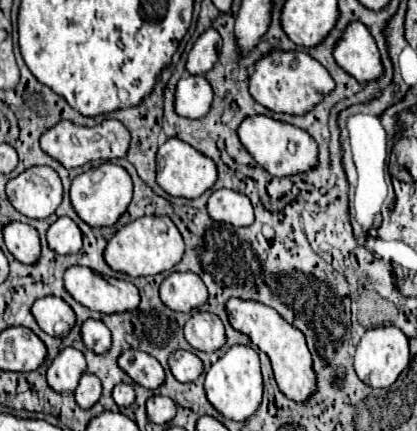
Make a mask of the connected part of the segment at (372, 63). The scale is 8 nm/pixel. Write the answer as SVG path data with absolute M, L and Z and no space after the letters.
M351 23L347 27L333 55L339 67L353 75L361 85L377 81L383 75L381 53L369 29L363 23Z

